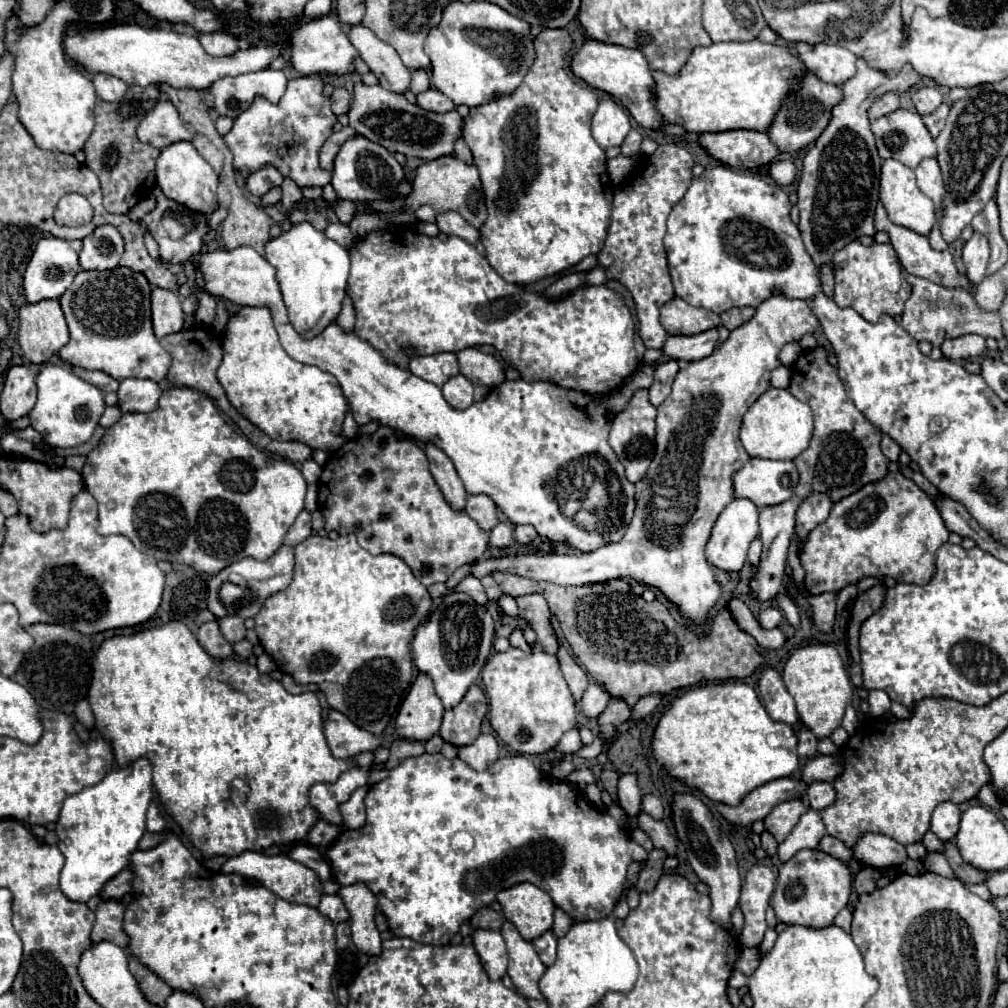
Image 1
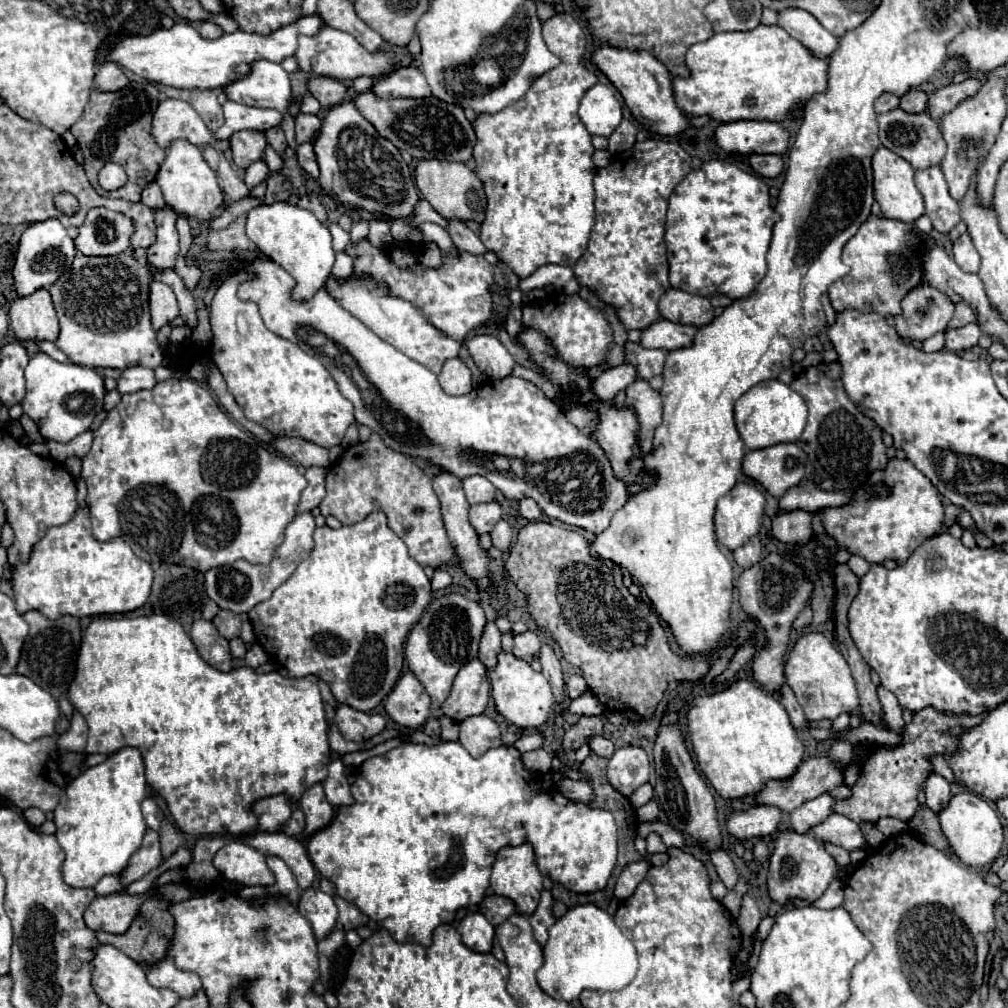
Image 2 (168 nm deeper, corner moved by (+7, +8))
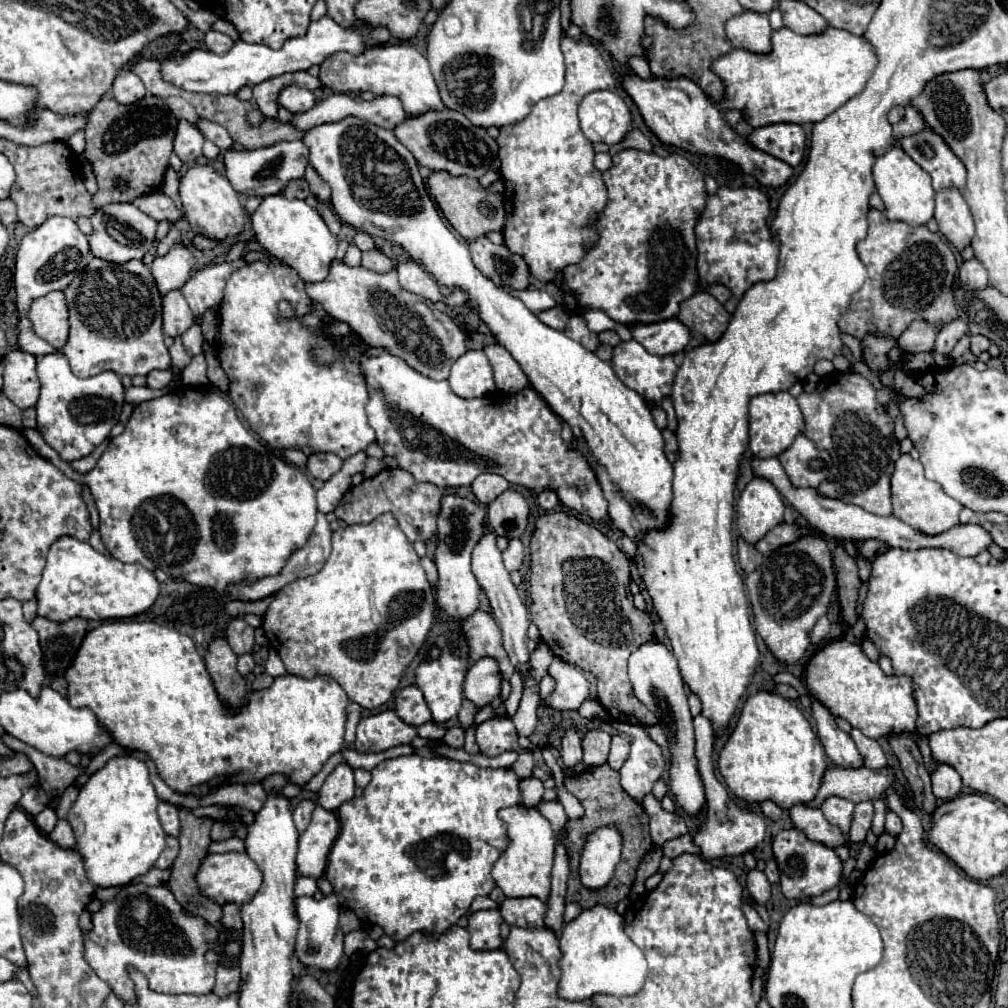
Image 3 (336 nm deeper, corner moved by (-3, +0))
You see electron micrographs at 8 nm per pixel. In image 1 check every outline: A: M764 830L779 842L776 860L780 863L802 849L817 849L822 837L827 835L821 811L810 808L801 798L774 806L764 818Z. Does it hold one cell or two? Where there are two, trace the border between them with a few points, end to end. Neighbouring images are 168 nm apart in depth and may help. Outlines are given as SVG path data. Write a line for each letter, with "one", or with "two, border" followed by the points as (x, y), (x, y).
A: two, border (808, 806), (799, 816), (786, 837), (779, 843)

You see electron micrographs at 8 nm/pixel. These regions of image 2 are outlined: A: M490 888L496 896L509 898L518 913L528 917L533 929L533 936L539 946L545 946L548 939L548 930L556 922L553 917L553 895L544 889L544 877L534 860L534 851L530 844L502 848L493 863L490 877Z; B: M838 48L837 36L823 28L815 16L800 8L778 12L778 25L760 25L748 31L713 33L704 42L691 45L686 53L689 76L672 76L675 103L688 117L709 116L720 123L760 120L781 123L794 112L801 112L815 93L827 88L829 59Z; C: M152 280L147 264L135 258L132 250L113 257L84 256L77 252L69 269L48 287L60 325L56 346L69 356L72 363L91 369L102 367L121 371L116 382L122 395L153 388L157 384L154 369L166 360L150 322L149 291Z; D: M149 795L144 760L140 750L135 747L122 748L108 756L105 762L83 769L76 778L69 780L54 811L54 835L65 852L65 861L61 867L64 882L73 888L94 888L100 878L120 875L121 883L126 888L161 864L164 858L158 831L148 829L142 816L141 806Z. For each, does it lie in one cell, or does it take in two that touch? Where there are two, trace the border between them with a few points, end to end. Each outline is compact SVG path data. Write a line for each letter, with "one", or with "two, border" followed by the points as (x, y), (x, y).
A: two, border (544, 889), (540, 893), (536, 907), (528, 917)
B: two, border (777, 25), (780, 25), (817, 57), (826, 57), (828, 59)
C: two, border (153, 369), (144, 365), (130, 365), (121, 371)
D: two, border (148, 829), (143, 834), (139, 847), (129, 857), (120, 875)

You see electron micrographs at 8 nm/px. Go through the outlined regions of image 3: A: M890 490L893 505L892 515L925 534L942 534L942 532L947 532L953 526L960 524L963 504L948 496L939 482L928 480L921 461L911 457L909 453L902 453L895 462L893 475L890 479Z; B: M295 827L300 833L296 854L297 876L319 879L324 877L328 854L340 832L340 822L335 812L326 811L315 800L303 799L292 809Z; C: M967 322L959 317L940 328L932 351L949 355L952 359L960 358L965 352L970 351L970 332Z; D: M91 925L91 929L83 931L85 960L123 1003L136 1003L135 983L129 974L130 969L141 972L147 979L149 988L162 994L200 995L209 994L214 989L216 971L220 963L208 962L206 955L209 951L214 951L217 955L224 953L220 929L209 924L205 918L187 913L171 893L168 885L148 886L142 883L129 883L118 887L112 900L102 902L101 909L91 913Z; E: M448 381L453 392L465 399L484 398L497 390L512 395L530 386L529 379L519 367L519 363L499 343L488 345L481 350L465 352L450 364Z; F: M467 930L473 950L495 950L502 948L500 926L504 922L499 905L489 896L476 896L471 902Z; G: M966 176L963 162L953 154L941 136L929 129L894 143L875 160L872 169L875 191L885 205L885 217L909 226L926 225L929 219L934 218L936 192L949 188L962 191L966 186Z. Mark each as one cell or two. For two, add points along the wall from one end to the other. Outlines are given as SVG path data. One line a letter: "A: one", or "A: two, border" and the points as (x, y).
A: one
B: two, border (318, 805), (312, 811), (310, 822), (302, 833)
C: two, border (967, 332), (956, 342), (949, 355)
D: one
E: two, border (482, 348), (492, 367), (493, 381), (497, 389)
F: two, border (497, 909), (479, 909), (470, 913)
G: two, border (898, 143), (930, 176), (932, 189), (935, 193)

